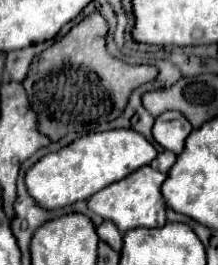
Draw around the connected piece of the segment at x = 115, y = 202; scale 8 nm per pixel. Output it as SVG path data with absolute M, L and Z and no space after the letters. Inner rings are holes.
M147 165L147 167L137 169L129 177L105 187L103 191L95 193L87 205L99 217L113 221L121 233L127 233L129 229L137 229L137 227L147 227L147 229L163 227L167 223L165 221L165 199L161 195L163 181L165 181L165 175Z

